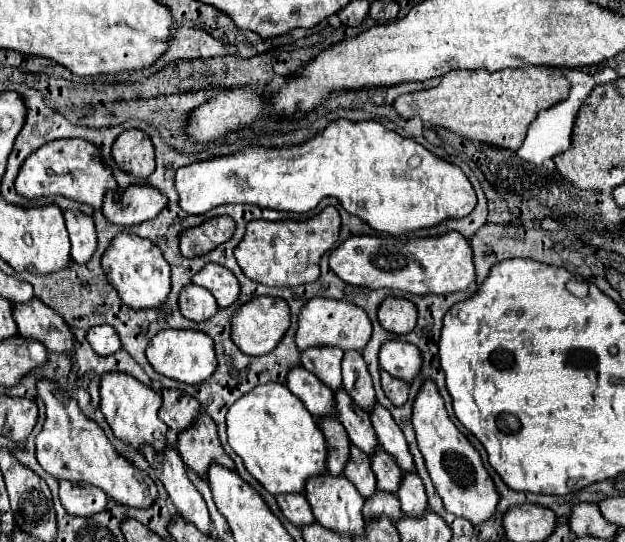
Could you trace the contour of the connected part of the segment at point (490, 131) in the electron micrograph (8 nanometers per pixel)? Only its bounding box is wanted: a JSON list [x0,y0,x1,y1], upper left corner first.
[393,67,571,151]

